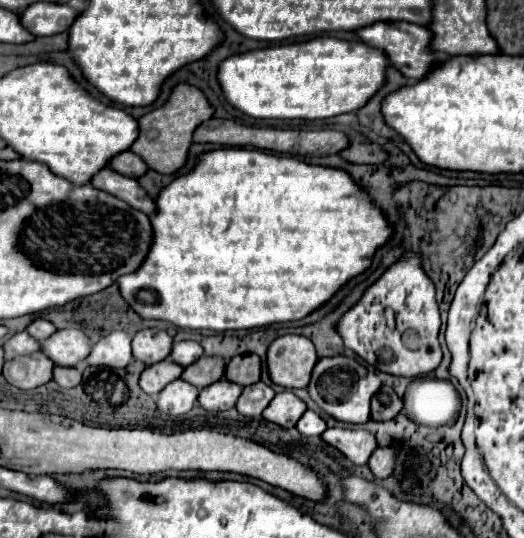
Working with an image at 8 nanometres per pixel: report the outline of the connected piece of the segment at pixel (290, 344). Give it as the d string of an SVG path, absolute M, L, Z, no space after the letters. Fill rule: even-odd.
M299 334L279 336L267 352L267 364L271 380L277 386L295 390L307 388L311 380L311 368L315 368L319 356L313 342Z

